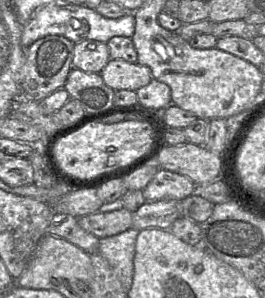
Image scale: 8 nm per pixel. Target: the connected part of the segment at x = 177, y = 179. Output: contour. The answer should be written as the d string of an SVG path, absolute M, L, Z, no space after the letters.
M158 169L154 178L142 192L146 202L181 201L197 192L197 186L184 175Z

